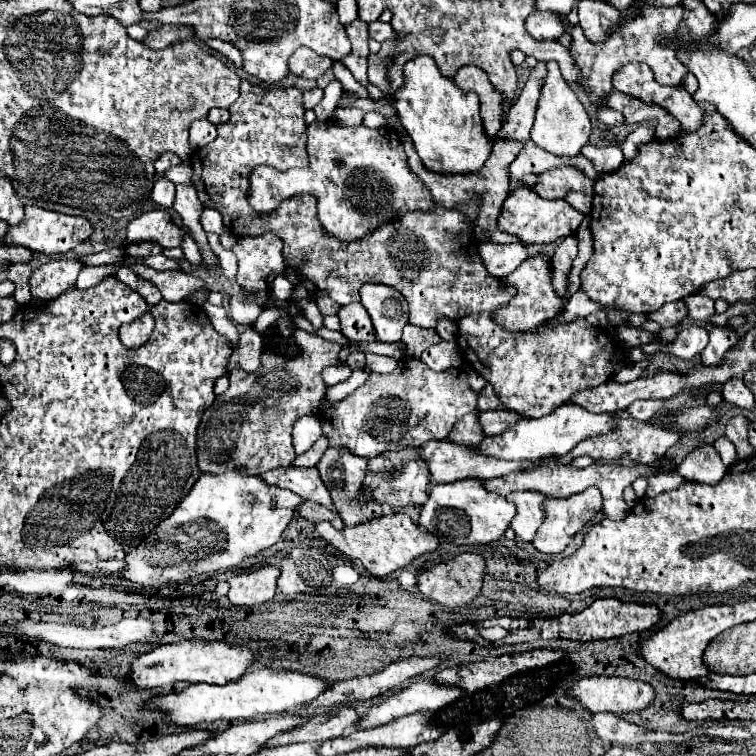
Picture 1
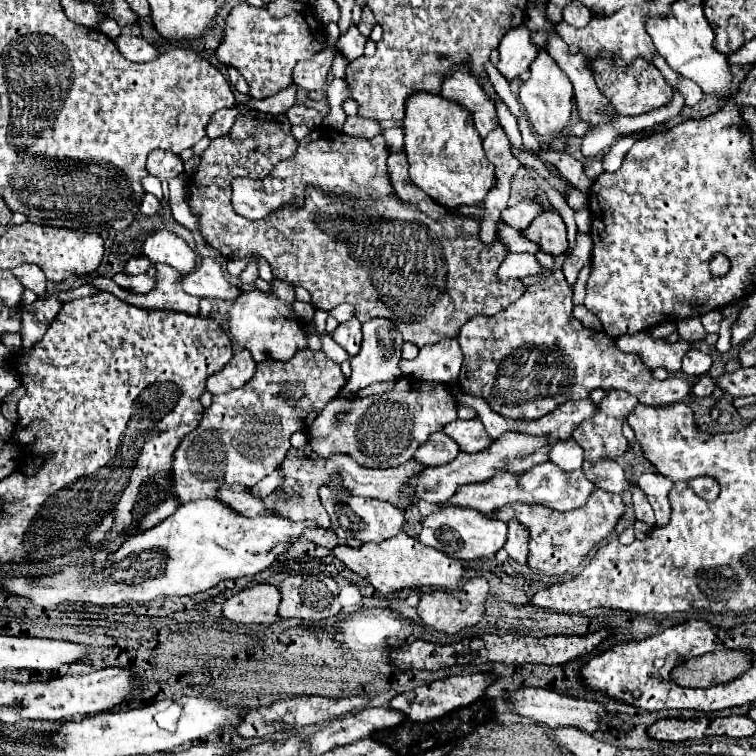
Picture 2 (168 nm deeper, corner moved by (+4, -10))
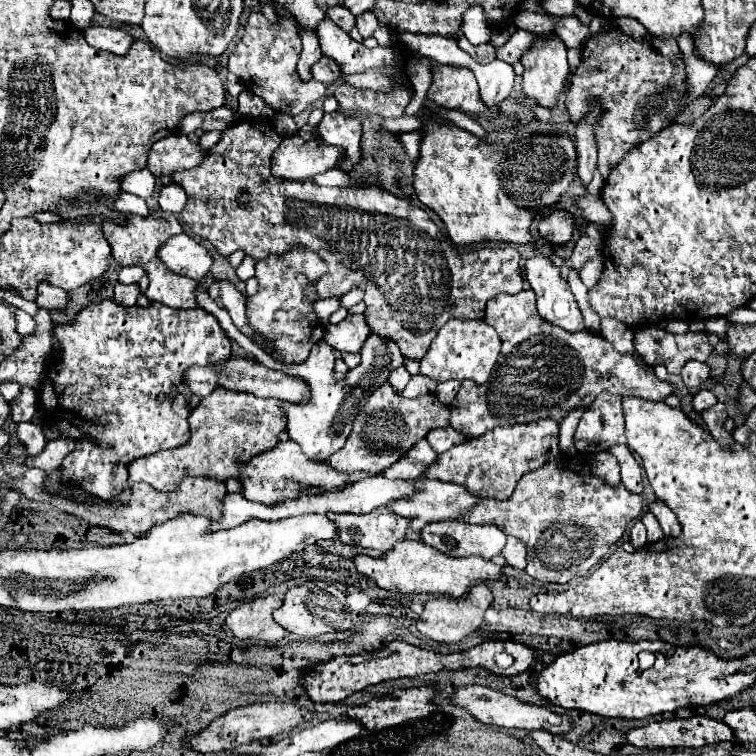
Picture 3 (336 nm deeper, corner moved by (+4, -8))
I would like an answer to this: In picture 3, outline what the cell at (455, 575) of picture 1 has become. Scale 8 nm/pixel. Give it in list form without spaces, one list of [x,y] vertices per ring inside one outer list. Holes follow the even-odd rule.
[[[476,584],[472,586],[472,590],[460,598],[460,600],[452,600],[452,598],[436,598],[436,600],[428,600],[426,606],[424,606],[424,612],[422,616],[418,618],[416,622],[416,628],[436,640],[436,642],[444,642],[444,644],[452,644],[452,642],[458,642],[462,640],[464,636],[472,634],[474,630],[480,628],[480,624],[484,622],[484,612],[486,608],[492,604],[492,592],[486,584]]]

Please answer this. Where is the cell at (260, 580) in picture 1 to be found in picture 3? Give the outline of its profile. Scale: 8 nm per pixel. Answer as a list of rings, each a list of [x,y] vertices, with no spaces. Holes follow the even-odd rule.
[[[276,594],[246,600],[228,614],[226,626],[232,630],[236,638],[278,642],[286,636],[286,630],[272,618],[272,610],[280,604],[282,600]]]

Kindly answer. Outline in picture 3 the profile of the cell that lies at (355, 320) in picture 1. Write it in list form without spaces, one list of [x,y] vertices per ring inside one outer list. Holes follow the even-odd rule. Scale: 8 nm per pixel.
[[[350,314],[340,324],[328,324],[324,330],[324,340],[340,352],[356,354],[356,352],[360,352],[368,334],[370,334],[370,328],[366,326],[364,316]]]

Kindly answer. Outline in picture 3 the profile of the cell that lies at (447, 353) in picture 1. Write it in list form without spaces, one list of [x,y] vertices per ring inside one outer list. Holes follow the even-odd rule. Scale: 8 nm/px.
[[[448,320],[444,328],[436,334],[432,340],[426,356],[420,360],[420,374],[444,382],[444,380],[464,380],[470,378],[476,384],[482,384],[488,380],[492,366],[496,364],[496,358],[500,354],[500,338],[482,320]]]

